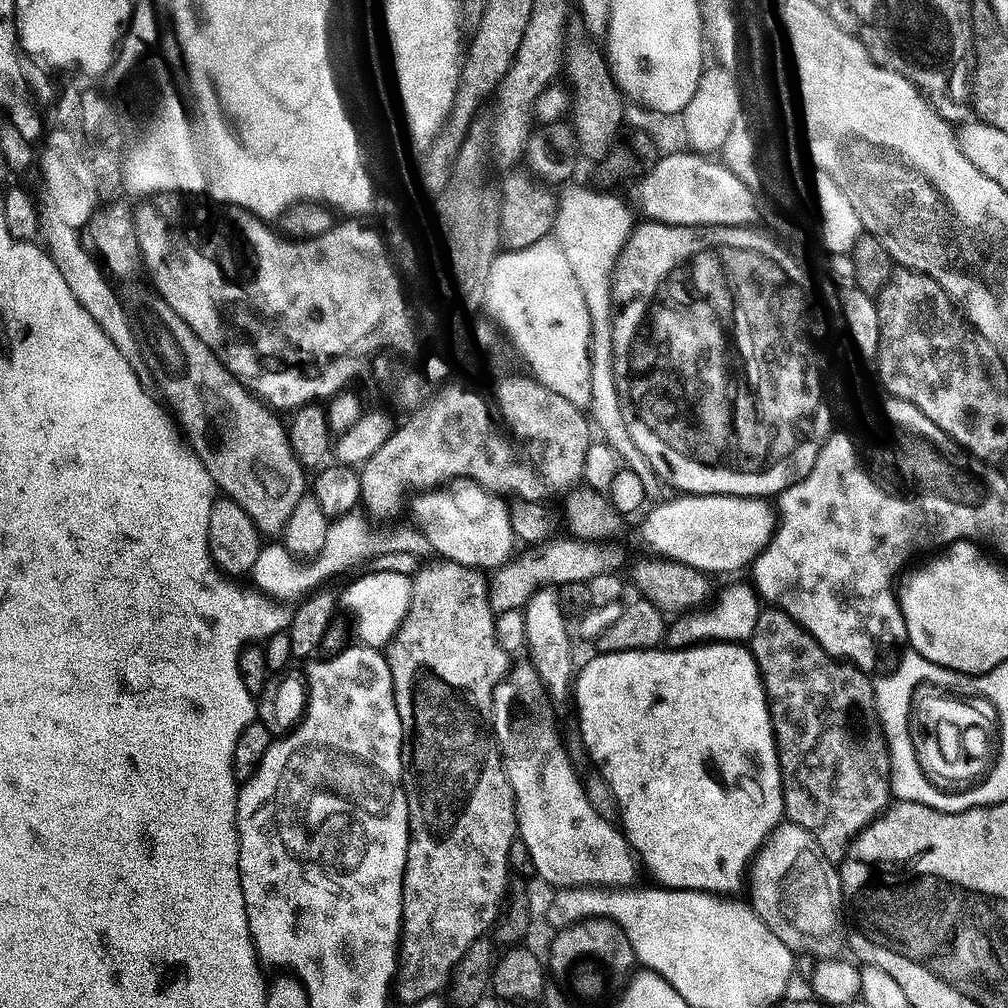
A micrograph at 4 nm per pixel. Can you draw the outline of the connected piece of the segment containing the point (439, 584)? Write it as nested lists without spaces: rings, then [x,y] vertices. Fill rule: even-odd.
[[[462,562],[456,564],[436,564],[425,572],[420,572],[412,580],[412,605],[396,639],[387,645],[386,655],[390,670],[393,672],[394,694],[396,695],[398,715],[402,722],[404,745],[401,762],[404,767],[404,789],[410,810],[410,834],[412,841],[408,847],[408,861],[404,875],[404,930],[402,933],[402,951],[398,968],[398,1000],[407,1006],[422,1003],[432,997],[439,997],[453,981],[453,972],[476,939],[489,935],[506,904],[510,892],[508,882],[508,859],[512,856],[512,847],[518,844],[518,825],[516,823],[516,795],[508,781],[504,761],[493,737],[492,696],[510,671],[509,653],[496,640],[496,618],[492,607],[488,605],[488,585],[483,571],[468,568]]]

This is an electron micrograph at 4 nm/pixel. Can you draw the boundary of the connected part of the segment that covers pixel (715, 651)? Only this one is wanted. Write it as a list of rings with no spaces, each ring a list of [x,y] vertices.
[[[704,642],[699,646],[688,646],[684,652],[664,652],[665,650],[653,650],[650,652],[615,652],[614,654],[596,654],[588,665],[579,669],[578,675],[574,680],[574,704],[576,700],[576,708],[580,711],[580,736],[584,739],[584,744],[588,747],[588,752],[592,755],[595,767],[604,776],[606,782],[609,783],[610,790],[614,792],[614,798],[620,807],[620,819],[622,821],[622,831],[628,837],[628,843],[632,845],[632,851],[642,861],[646,867],[652,871],[652,876],[657,885],[663,886],[665,889],[676,889],[678,891],[696,891],[709,892],[715,894],[736,894],[740,887],[742,889],[746,884],[746,873],[749,871],[757,853],[762,845],[766,843],[772,832],[785,819],[784,814],[784,783],[782,782],[782,774],[780,773],[780,751],[776,749],[776,732],[772,729],[772,711],[768,708],[768,694],[764,691],[764,677],[760,675],[760,667],[756,665],[756,660],[747,647],[739,648],[736,642]]]

